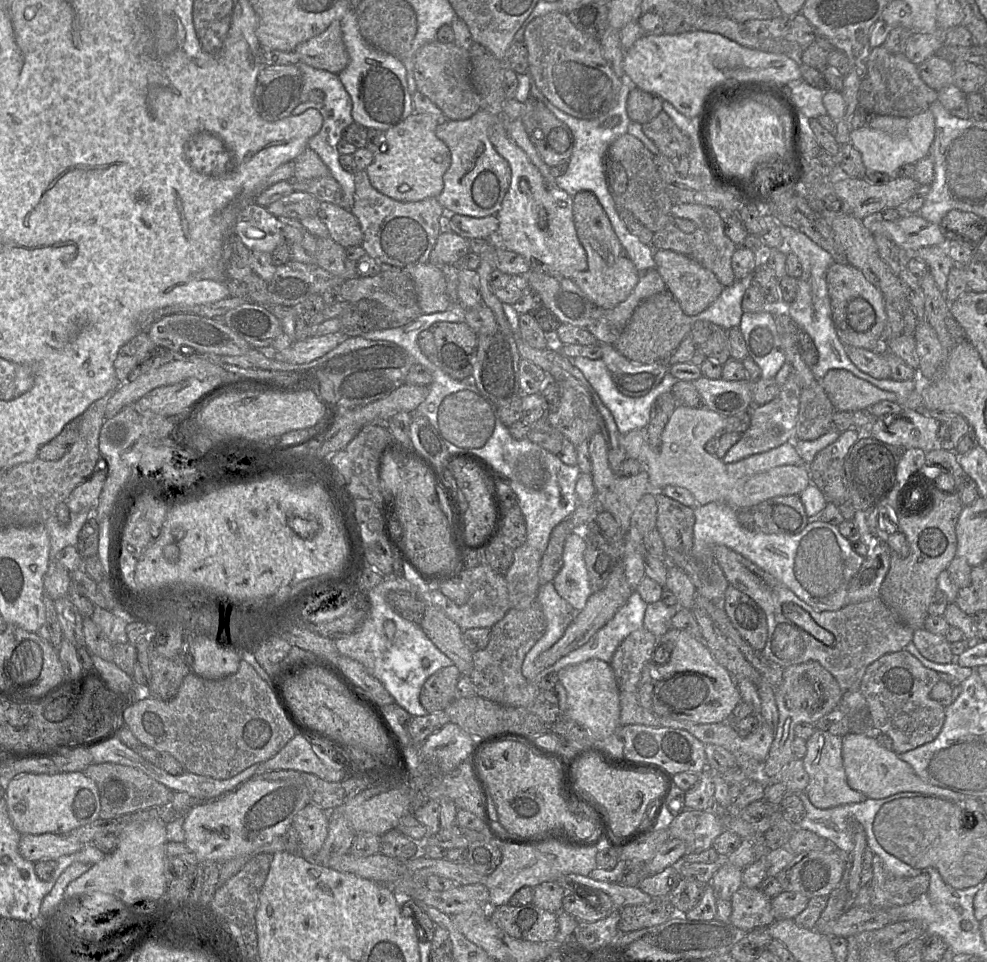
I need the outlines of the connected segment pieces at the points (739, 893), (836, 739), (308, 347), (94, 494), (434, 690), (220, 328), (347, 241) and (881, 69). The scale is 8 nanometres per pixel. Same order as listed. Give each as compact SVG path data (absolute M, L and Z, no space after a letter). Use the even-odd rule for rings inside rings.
M741 886L731 897L731 916L729 923L736 928L752 931L772 924L774 916L771 910L772 898L758 888Z
M816 729L806 740L806 747L803 764L809 776L809 784L805 792L816 808L828 809L843 804L859 803L867 798L861 792L852 789L847 782L842 759L843 737Z
M340 333L328 334L320 337L308 337L307 339L302 341L294 341L291 347L280 352L275 351L273 346L271 346L271 350L266 352L272 354L275 359L282 362L292 364L305 364L324 356L325 354L333 350L335 347L337 347L344 339L345 336Z
M104 460L104 465L100 465L99 468L96 469L95 472L86 481L77 486L65 501L70 513L89 512L90 509L96 510L97 501L101 494L106 478L107 478L107 466Z
M455 665L444 667L431 675L420 691L420 703L429 712L446 709L456 699L456 686L462 676Z
M175 313L163 316L145 330L160 347L180 351L183 355L211 353L217 355L243 355L252 346L229 328L222 320L189 313Z
M321 202L317 215L336 243L344 248L362 245L363 233L360 224L350 210L329 202Z
M883 46L872 48L867 62L867 77L874 89L873 112L876 115L910 118L929 109L937 100L938 91L921 79L918 65L911 62L904 53L890 53Z

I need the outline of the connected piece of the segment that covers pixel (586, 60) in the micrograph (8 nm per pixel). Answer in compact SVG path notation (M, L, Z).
M552 11L531 21L526 27L523 43L528 52L528 74L541 93L561 111L583 120L606 115L616 104L624 82L603 57L599 40L577 29L566 13Z

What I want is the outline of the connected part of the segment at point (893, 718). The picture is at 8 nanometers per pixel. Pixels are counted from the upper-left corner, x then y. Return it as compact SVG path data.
M905 649L872 663L863 676L860 691L872 716L874 736L875 732L888 735L897 755L933 741L945 721L945 707L931 697L931 690L939 681L938 672L925 667Z

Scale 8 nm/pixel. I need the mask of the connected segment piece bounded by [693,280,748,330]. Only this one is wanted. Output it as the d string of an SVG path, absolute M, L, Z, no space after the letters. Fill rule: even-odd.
M738 280L725 287L719 298L695 320L712 322L725 330L739 328L743 316L742 301L748 287L748 280Z

